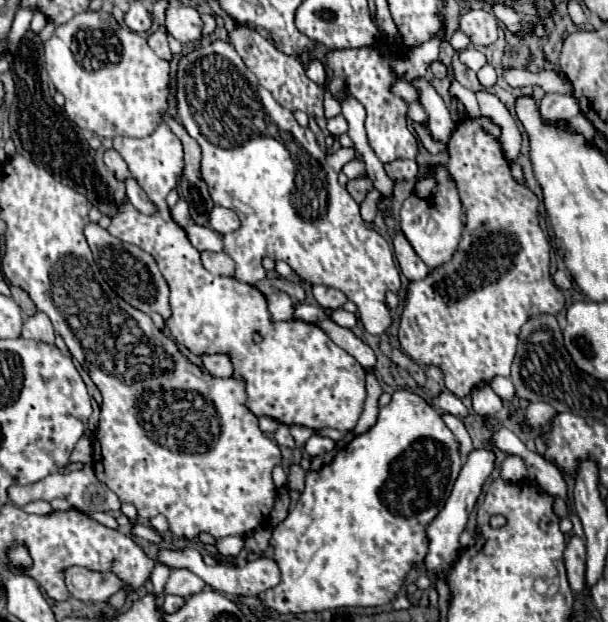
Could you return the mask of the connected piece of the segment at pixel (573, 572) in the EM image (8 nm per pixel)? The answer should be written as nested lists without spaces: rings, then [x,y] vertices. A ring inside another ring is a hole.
[[[571,537],[565,549],[565,567],[569,585],[575,593],[581,593],[585,589],[585,559],[587,559],[587,549],[583,539]]]

